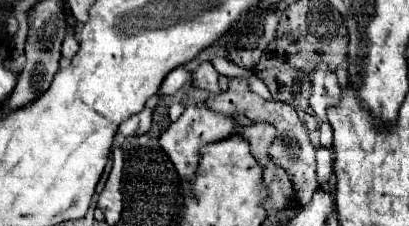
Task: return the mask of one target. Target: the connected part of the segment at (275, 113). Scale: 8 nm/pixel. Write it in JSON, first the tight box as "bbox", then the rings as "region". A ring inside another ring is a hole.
{"bbox":[206,79,318,205],"region":[[[230,79],[230,87],[224,93],[218,95],[210,95],[206,99],[208,107],[212,107],[218,113],[226,113],[226,115],[244,115],[250,121],[264,121],[264,123],[272,123],[278,129],[276,135],[276,147],[270,147],[270,155],[272,159],[276,159],[276,163],[280,163],[280,167],[284,167],[290,175],[290,179],[294,181],[296,193],[298,193],[298,203],[306,205],[312,199],[312,193],[318,189],[316,183],[316,149],[310,143],[308,137],[308,129],[306,125],[302,125],[302,121],[298,119],[298,113],[294,111],[292,105],[288,103],[280,103],[280,101],[266,101],[260,95],[248,91],[244,81],[238,79]]]}

